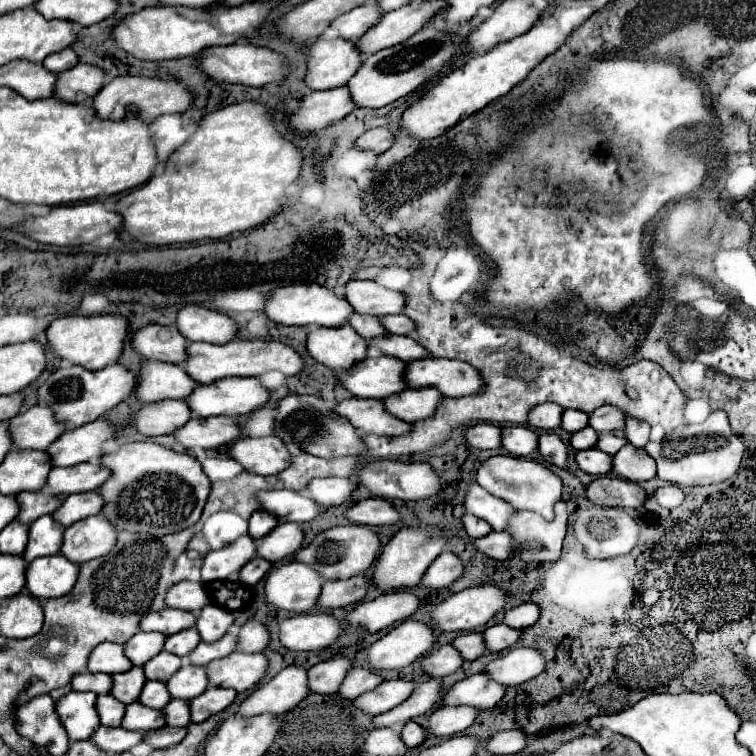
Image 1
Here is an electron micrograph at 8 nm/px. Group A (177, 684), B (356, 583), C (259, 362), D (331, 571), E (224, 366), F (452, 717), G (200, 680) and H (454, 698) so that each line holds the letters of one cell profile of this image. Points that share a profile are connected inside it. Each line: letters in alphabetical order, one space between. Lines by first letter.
A G
B
C E
D
F
H

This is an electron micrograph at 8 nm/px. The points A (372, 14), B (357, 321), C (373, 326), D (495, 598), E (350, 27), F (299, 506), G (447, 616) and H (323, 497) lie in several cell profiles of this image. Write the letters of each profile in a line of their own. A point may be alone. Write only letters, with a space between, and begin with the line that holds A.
A E
B C
D G
F
H

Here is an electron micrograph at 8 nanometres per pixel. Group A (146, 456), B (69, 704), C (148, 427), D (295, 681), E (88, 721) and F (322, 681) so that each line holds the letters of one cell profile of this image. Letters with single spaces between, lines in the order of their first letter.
A
B E
C
D
F

